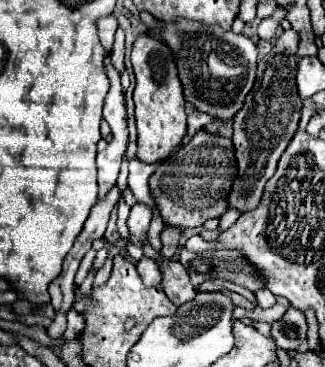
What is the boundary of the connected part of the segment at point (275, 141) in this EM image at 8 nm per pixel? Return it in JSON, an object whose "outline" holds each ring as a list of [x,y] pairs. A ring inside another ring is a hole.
{"outline":[[[293,29],[283,31],[283,35],[273,45],[273,49],[259,61],[255,85],[247,93],[241,111],[235,115],[233,145],[235,145],[239,173],[233,181],[229,205],[241,211],[257,209],[267,179],[273,177],[279,157],[287,149],[289,139],[293,139],[293,133],[297,131],[297,123],[303,107],[303,101],[295,85],[295,73],[297,73],[295,69],[299,61],[297,45],[299,45],[297,31]]]}

